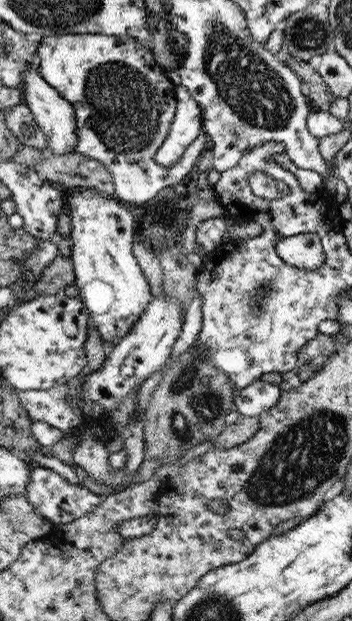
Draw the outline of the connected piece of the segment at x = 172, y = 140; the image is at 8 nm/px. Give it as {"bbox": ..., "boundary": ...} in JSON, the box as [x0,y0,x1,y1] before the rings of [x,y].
{"bbox":[154,86,203,169],"boundary":[[[177,86],[176,92],[177,107],[170,125],[170,134],[154,156],[154,161],[166,169],[176,165],[182,159],[184,151],[203,131],[200,105],[185,86]]]}

